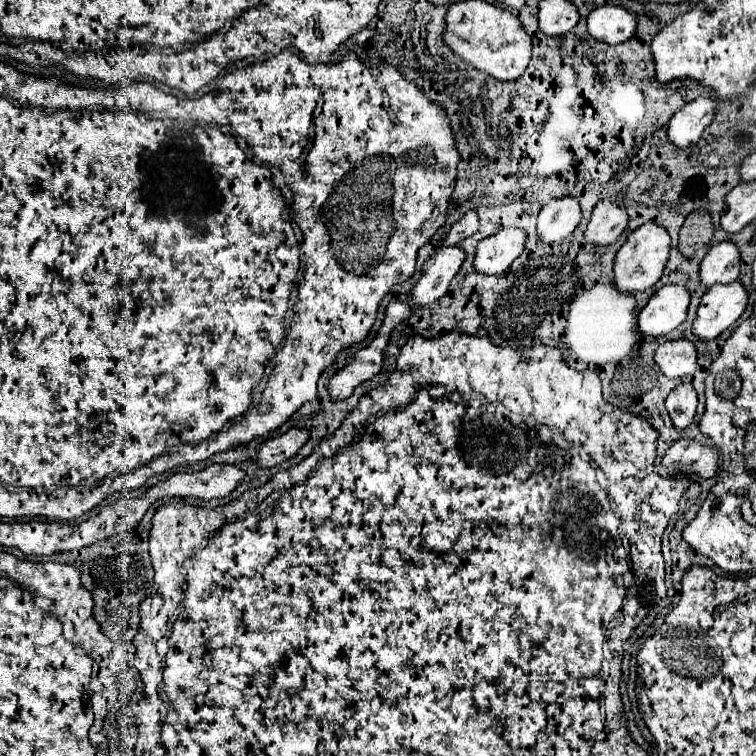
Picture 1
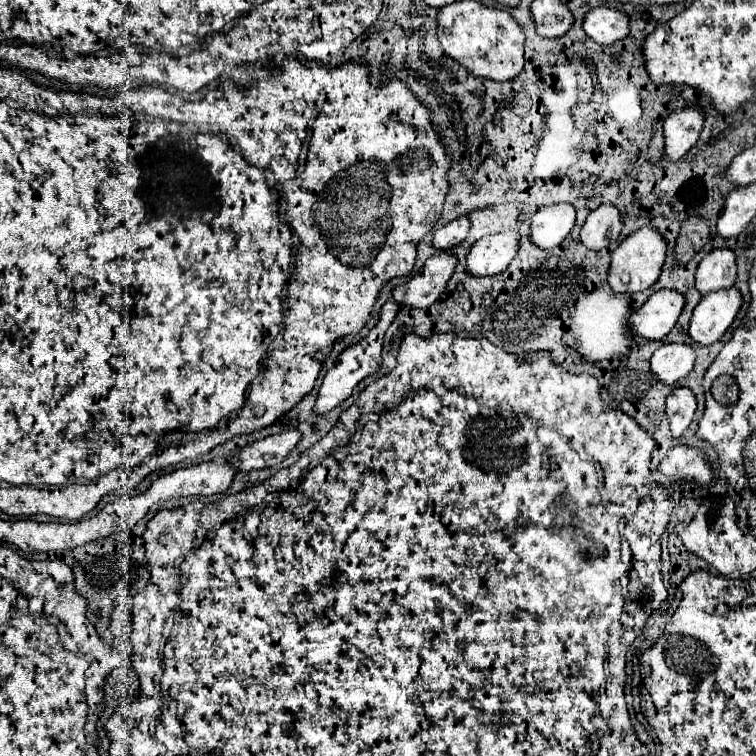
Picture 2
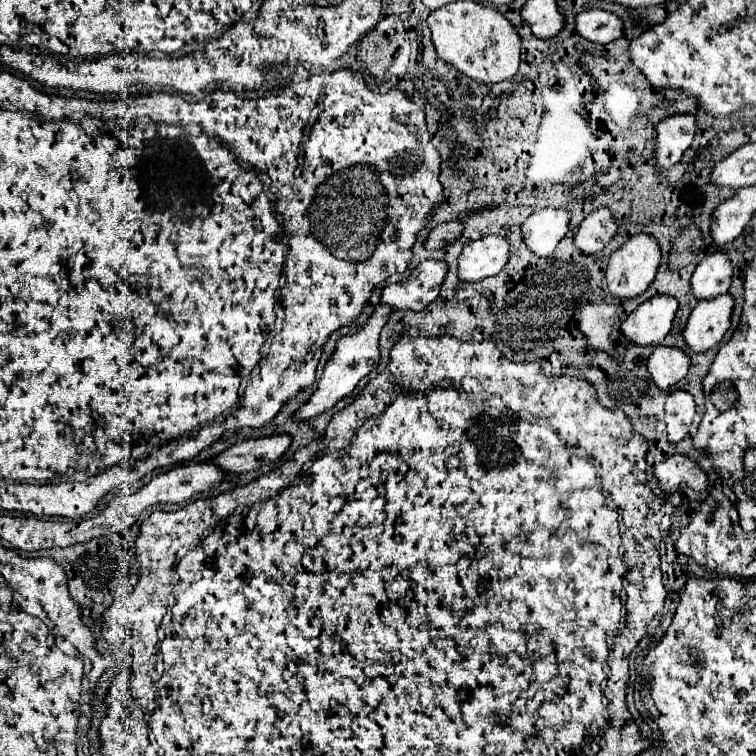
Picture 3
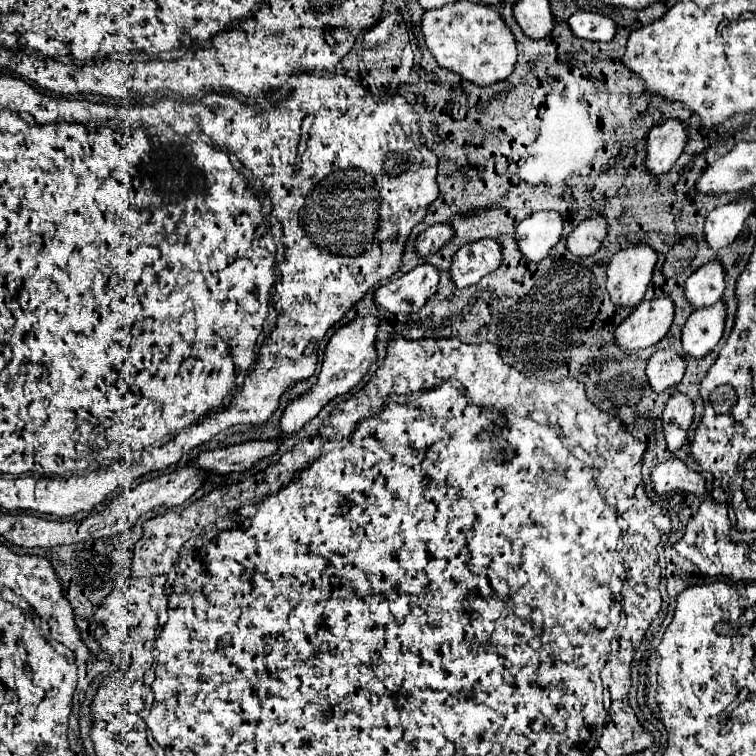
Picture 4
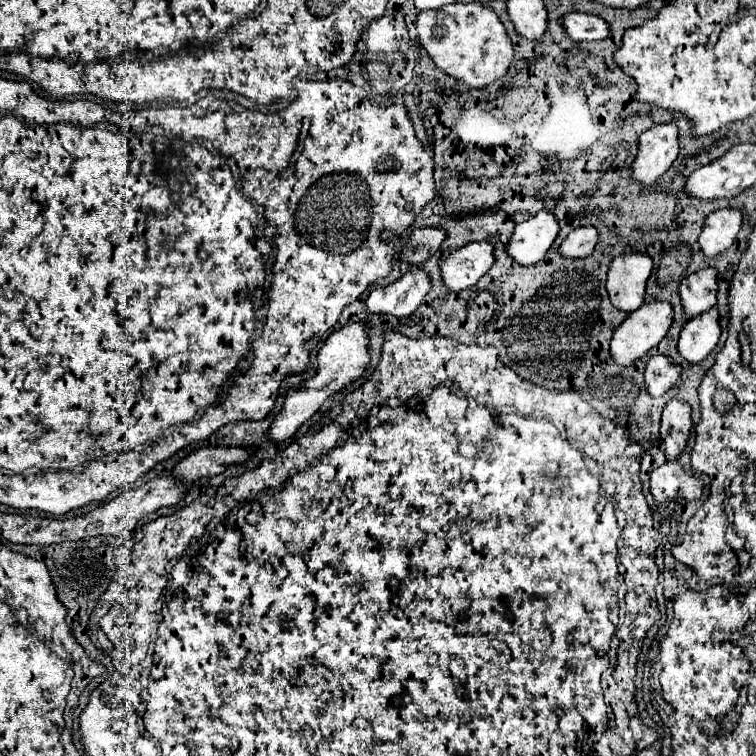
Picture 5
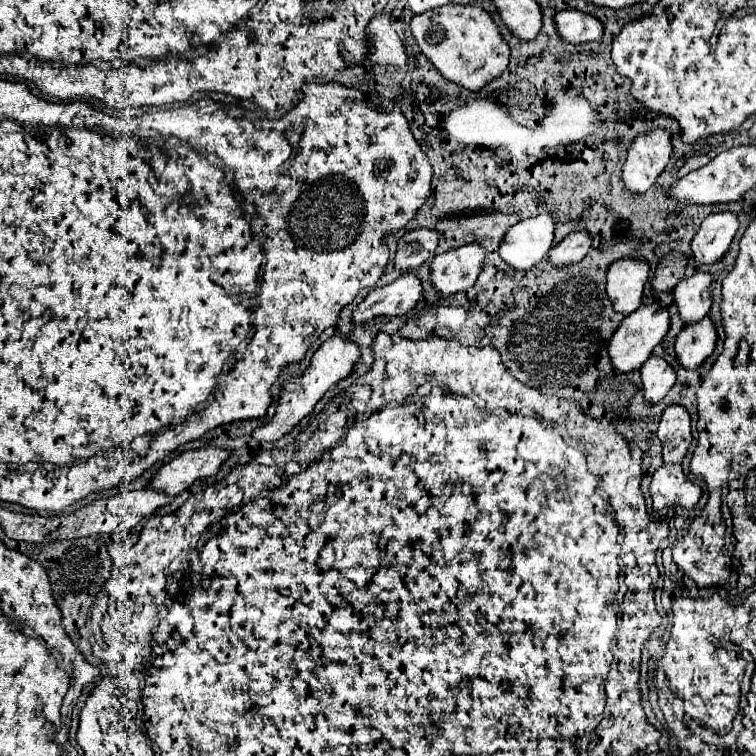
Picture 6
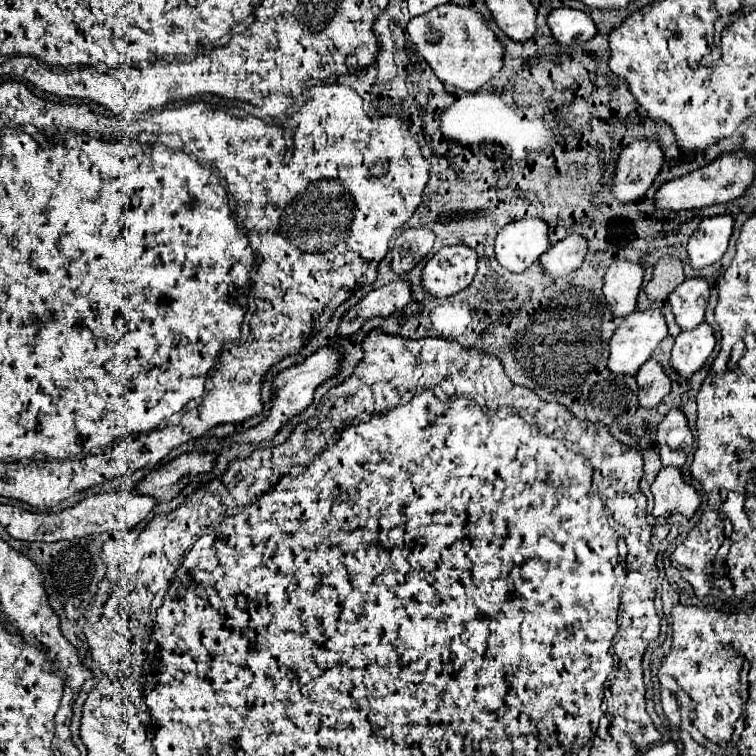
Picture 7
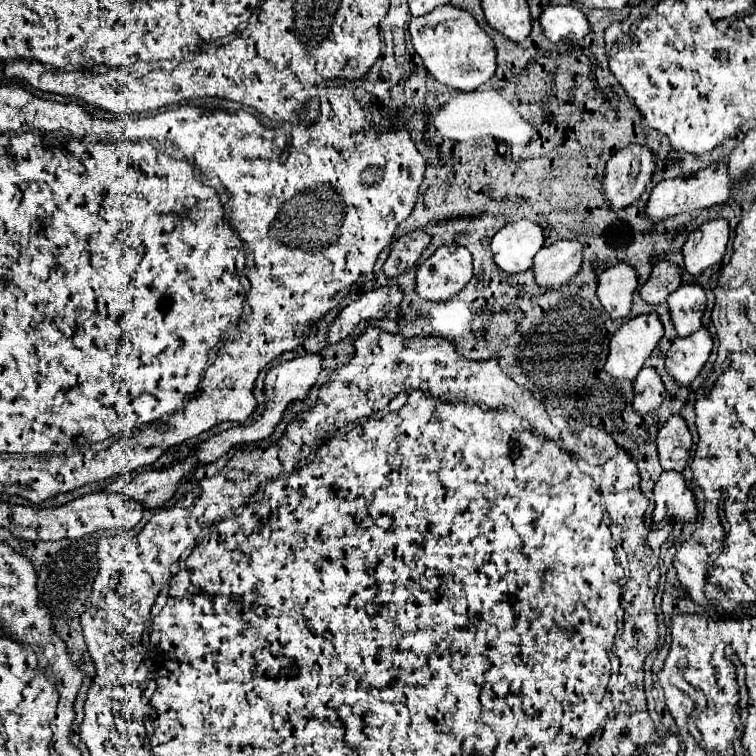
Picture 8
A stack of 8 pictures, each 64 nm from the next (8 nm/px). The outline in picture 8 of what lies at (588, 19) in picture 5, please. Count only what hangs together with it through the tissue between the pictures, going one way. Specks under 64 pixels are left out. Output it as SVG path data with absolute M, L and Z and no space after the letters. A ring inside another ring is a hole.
M548 6L540 14L540 26L550 42L578 42L588 34L588 20L576 6Z

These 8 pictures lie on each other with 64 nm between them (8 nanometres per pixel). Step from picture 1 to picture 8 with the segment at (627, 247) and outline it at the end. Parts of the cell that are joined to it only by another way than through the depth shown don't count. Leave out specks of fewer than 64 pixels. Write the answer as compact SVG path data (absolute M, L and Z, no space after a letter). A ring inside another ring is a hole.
M628 264L608 268L598 278L596 296L612 320L626 318L632 306L632 294L636 290L636 270Z

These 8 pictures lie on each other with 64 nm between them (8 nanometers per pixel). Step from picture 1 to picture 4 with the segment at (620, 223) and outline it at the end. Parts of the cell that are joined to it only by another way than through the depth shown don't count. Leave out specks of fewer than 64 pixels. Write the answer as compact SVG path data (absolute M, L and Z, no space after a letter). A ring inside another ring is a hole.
M590 218L568 234L566 248L574 256L592 256L600 248L604 236L606 236L604 218Z

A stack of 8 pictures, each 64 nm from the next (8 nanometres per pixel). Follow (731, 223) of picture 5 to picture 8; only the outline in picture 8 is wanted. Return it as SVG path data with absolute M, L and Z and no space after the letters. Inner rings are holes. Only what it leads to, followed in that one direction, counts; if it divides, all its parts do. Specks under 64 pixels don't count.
M724 218L708 220L700 224L692 234L688 234L688 240L682 248L684 266L688 274L698 276L704 270L716 266L726 252L728 236L730 236L730 226Z

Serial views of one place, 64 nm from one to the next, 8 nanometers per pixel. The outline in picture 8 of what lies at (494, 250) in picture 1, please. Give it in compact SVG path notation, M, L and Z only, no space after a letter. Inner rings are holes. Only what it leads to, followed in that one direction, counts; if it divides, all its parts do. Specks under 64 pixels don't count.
M440 246L428 260L416 270L416 292L424 300L440 302L456 296L472 278L472 254L462 246Z

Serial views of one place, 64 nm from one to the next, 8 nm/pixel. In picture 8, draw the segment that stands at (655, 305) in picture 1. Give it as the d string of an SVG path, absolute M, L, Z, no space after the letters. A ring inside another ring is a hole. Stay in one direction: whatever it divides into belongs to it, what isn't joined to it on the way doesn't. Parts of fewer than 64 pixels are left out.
M644 314L626 320L610 338L610 352L604 370L612 378L634 380L646 358L658 346L662 334L664 328L656 314Z

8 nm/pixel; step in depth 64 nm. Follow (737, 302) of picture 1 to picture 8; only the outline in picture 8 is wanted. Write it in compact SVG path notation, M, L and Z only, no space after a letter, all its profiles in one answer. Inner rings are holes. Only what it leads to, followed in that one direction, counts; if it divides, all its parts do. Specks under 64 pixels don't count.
M704 326L688 338L676 338L666 354L666 372L676 384L690 386L708 362L710 350L712 336Z

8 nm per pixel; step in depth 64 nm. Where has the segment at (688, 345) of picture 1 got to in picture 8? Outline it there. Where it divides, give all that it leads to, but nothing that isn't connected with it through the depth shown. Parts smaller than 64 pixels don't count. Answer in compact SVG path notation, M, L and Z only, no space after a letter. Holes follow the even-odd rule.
M644 366L644 370L640 370L640 374L634 380L634 400L632 400L634 412L648 414L656 410L664 398L666 398L666 388L660 376L656 374L654 368Z

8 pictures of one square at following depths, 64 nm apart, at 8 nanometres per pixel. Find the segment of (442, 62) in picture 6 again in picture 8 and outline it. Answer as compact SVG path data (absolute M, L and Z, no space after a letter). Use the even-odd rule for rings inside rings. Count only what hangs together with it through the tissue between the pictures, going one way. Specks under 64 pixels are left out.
M444 4L432 10L432 14L412 18L408 32L416 54L422 58L426 70L440 84L470 92L494 76L496 70L494 44L486 36L486 32L478 26L478 22L472 18L472 14L468 14L466 10Z

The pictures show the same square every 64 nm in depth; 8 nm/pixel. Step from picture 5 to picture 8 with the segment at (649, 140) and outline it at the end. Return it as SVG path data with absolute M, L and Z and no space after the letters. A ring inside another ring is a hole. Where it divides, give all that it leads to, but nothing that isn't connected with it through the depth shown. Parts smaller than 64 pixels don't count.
M632 144L616 152L606 164L606 174L602 180L604 198L610 210L624 210L632 206L654 174L654 156L646 146Z

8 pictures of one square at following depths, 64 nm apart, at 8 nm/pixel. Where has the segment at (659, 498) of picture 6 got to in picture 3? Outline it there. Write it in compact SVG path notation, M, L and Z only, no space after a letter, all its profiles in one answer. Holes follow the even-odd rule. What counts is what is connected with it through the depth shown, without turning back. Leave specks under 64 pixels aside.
M674 454L668 460L664 460L660 466L656 466L654 476L658 478L662 492L670 492L680 486L688 486L696 492L704 492L708 488L706 474L682 454Z

